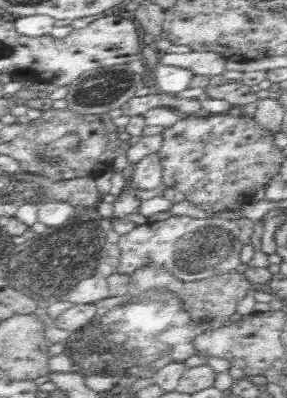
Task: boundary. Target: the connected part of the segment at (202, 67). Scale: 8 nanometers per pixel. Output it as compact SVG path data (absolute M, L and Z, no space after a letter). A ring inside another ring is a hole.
M215 52L167 53L160 56L159 62L185 68L194 75L219 76L225 74L226 57Z

